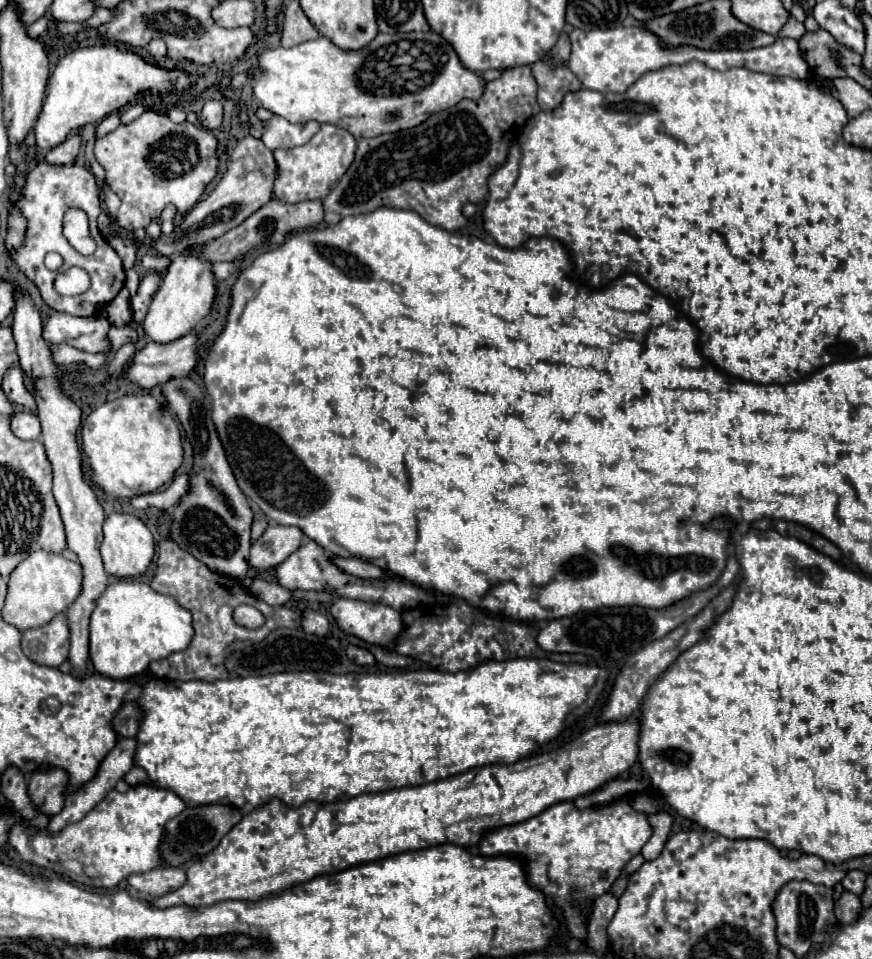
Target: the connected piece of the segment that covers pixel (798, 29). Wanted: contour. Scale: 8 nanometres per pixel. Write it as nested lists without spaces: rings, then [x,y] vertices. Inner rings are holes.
[[[790,16],[790,22],[784,26],[784,30],[778,34],[778,36],[788,36],[788,38],[794,38],[794,40],[800,40],[800,36],[804,36],[804,24],[800,24],[800,22],[796,22],[792,16]]]

